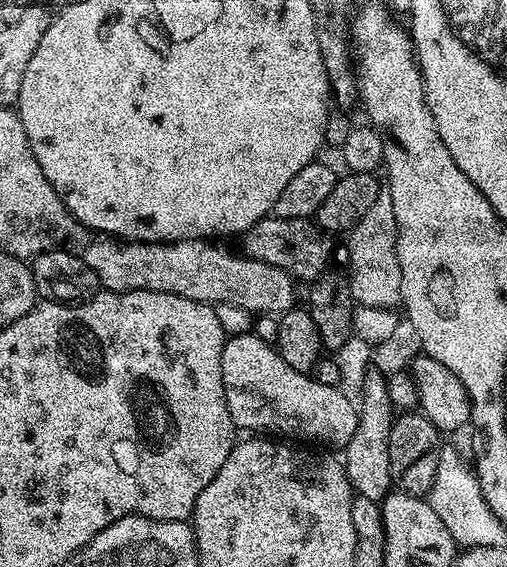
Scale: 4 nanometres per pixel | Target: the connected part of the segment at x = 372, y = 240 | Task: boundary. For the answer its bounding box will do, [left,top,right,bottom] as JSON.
[348,187,402,310]

